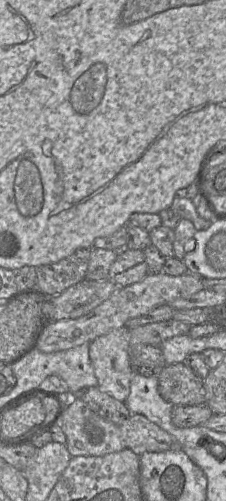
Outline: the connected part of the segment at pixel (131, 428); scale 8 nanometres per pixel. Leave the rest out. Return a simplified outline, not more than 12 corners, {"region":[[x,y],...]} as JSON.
{"region":[[140,414],[119,429],[125,449],[181,449],[171,434]]}

